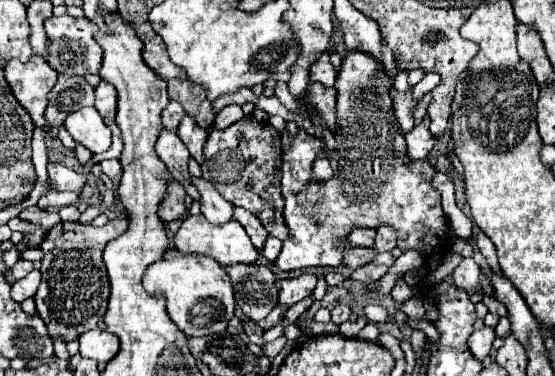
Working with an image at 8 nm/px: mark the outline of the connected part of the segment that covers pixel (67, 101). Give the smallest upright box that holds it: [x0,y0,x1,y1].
[45,74,95,130]

